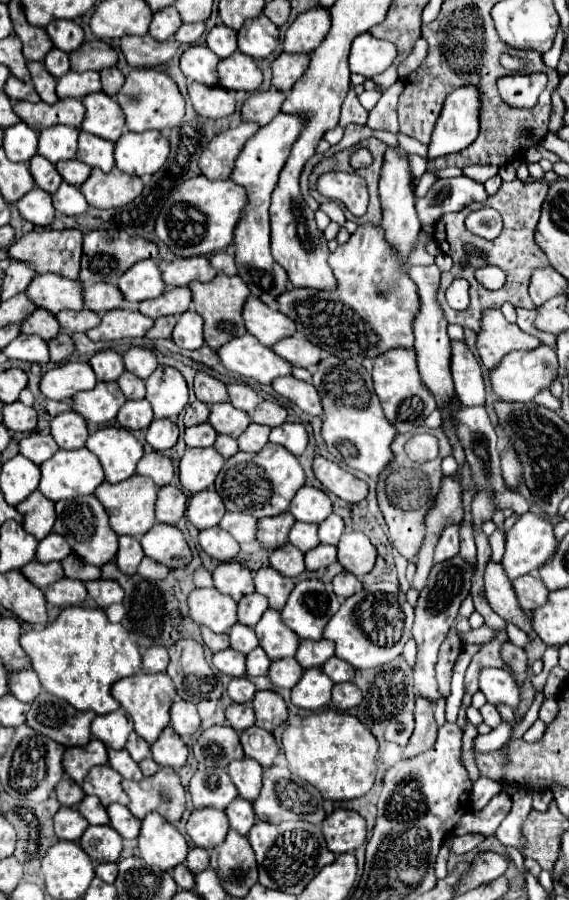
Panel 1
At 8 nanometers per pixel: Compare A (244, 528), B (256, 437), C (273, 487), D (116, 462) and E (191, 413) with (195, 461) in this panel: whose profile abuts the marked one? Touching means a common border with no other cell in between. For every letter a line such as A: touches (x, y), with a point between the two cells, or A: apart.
A: apart
B: apart
C: touches (218, 473)
D: apart
E: apart

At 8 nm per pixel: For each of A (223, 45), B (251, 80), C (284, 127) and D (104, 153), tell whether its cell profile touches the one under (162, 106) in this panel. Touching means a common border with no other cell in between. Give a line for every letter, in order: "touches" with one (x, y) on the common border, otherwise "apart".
A: apart
B: apart
C: apart
D: apart

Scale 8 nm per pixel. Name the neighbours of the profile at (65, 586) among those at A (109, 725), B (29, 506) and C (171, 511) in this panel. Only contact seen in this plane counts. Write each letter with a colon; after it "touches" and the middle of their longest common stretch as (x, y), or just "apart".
A: apart
B: apart
C: apart

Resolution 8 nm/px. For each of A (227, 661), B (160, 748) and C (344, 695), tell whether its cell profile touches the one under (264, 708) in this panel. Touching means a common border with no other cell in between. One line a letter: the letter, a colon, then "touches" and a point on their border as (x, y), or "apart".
A: apart
B: apart
C: apart

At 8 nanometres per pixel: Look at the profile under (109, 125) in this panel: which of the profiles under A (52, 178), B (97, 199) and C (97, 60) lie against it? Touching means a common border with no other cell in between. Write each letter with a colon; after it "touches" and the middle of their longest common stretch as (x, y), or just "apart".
A: apart
B: apart
C: apart

